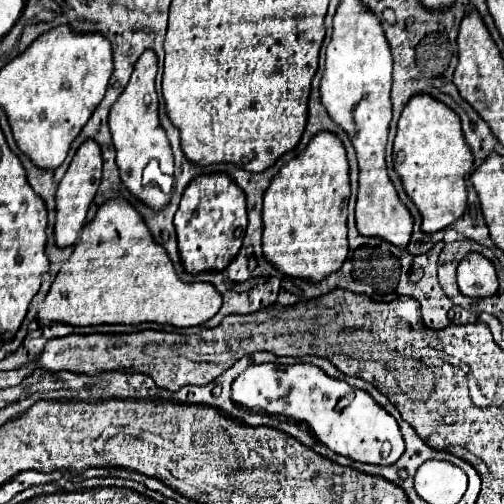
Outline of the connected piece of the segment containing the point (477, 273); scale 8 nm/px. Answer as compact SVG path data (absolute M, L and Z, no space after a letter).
M467 254L457 268L459 290L471 298L487 298L497 294L499 280L495 266L481 254Z

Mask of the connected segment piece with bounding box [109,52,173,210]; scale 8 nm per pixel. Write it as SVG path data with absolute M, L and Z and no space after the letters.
M145 52L133 70L133 76L123 90L123 94L117 98L117 102L111 106L109 114L109 128L113 136L113 144L117 150L117 168L119 176L125 184L125 188L141 200L145 206L151 210L163 210L171 196L163 194L157 186L143 186L141 184L141 172L147 166L151 158L157 158L161 164L161 170L173 172L173 154L171 146L167 140L165 130L159 124L159 114L157 114L157 90L155 90L155 76L157 76L157 56L155 52Z

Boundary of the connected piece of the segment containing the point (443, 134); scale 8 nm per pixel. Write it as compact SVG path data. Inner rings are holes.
M427 94L413 96L407 108L403 108L399 118L393 162L407 196L421 212L423 232L427 234L439 232L465 214L467 210L465 178L469 176L473 160L475 156L471 146L465 142L459 116L443 102Z

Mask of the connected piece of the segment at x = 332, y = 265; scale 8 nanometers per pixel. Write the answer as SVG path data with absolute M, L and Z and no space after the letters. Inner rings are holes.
M331 132L317 134L305 152L287 162L275 176L263 198L263 256L285 276L321 282L337 272L349 254L347 244L347 202L349 202L349 164L341 140Z

